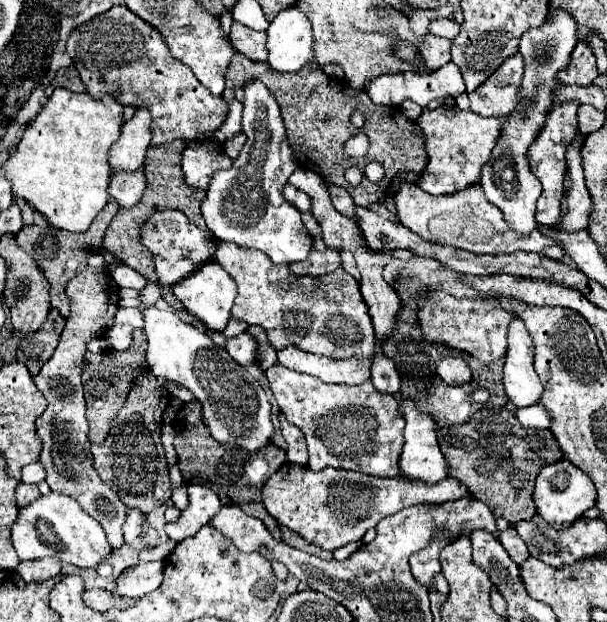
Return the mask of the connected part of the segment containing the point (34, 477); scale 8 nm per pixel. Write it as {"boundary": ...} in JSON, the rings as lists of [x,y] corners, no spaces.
{"boundary":[[[31,463],[23,469],[23,483],[35,483],[39,485],[41,481],[45,481],[45,469],[41,467],[41,463]]]}

